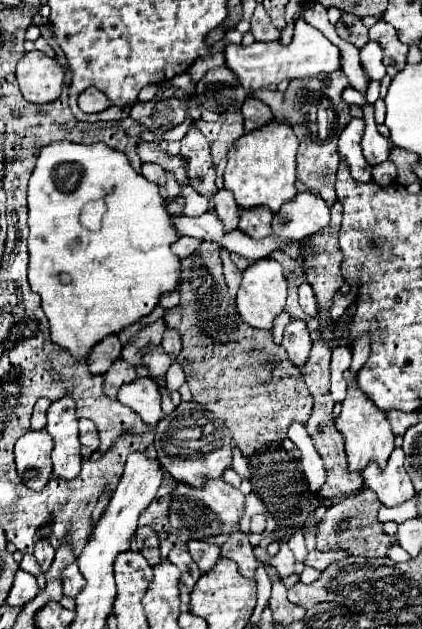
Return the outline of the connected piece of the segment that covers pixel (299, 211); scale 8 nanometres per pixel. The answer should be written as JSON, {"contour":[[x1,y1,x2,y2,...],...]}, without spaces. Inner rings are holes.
{"contour":[[297,193,273,215,273,233,287,241,301,241,329,223,329,207,319,195]]}

